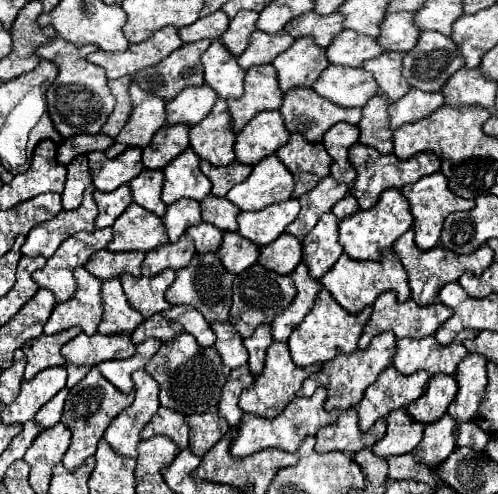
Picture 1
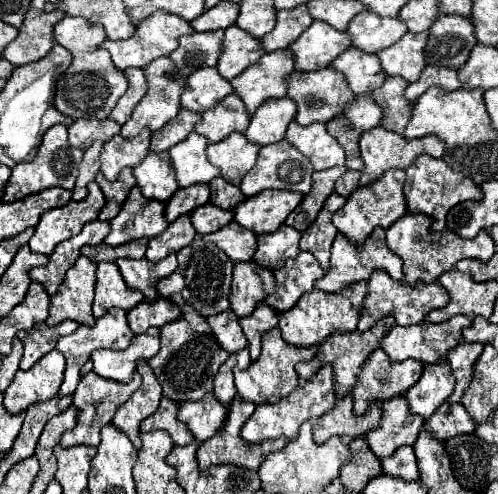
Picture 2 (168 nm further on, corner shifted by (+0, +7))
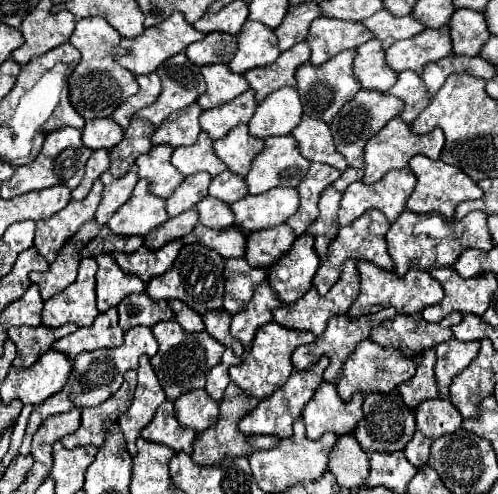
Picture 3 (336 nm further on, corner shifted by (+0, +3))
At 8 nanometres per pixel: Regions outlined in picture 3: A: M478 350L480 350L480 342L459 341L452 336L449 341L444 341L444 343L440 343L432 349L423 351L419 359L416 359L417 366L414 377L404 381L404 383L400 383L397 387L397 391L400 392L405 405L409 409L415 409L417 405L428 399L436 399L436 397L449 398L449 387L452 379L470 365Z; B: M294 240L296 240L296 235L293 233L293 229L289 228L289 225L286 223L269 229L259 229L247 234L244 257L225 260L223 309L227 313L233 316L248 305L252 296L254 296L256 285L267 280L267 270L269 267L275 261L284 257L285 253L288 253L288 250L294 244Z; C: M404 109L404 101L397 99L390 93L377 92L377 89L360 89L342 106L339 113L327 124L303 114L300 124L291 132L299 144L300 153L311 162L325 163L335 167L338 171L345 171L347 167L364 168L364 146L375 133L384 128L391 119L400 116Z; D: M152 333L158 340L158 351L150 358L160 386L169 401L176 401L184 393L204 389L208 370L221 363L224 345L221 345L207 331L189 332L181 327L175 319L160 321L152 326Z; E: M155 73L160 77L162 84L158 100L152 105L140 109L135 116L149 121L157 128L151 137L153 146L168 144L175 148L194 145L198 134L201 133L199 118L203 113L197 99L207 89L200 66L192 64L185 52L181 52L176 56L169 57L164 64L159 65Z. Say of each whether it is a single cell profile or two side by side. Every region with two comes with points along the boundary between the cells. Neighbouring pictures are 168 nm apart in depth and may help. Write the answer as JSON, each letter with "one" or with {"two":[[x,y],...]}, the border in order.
{"A":{"two":[[433,347],[435,352],[433,376],[439,396]]},"B":{"two":[[244,257],[250,264],[266,270]]},"C":{"two":[[329,124],[335,148],[349,166]]},"D":"one","E":{"two":[[196,102],[194,101],[172,112],[156,127]]}}

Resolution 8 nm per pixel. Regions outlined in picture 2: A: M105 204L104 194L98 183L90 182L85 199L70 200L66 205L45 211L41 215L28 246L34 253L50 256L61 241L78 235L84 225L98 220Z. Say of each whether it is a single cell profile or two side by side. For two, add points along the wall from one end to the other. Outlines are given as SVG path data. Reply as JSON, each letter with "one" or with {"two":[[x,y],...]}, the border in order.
{"A":"one"}

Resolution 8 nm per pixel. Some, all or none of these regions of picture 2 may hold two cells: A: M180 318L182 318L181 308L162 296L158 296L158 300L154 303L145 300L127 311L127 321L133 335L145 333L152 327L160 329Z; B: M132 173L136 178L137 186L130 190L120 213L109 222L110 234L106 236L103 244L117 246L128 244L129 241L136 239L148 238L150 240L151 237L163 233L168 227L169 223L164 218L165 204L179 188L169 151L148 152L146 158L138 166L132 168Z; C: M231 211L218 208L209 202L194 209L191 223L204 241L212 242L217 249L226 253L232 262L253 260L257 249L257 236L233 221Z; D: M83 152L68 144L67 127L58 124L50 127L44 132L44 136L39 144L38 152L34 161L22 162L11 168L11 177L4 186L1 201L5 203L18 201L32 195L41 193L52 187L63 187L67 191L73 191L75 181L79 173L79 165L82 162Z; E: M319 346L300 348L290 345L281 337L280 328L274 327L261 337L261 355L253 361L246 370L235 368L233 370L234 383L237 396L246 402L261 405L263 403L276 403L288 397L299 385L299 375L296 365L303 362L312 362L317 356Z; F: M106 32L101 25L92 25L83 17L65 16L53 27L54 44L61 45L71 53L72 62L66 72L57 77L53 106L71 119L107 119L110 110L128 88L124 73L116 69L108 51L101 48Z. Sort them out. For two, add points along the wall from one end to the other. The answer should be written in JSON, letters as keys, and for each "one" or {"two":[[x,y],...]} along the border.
{"A":"one","B":{"two":[[137,185],[147,198],[160,200],[165,203]]},"C":{"two":[[232,221],[230,220],[203,236]]},"D":"one","E":"one","F":"one"}

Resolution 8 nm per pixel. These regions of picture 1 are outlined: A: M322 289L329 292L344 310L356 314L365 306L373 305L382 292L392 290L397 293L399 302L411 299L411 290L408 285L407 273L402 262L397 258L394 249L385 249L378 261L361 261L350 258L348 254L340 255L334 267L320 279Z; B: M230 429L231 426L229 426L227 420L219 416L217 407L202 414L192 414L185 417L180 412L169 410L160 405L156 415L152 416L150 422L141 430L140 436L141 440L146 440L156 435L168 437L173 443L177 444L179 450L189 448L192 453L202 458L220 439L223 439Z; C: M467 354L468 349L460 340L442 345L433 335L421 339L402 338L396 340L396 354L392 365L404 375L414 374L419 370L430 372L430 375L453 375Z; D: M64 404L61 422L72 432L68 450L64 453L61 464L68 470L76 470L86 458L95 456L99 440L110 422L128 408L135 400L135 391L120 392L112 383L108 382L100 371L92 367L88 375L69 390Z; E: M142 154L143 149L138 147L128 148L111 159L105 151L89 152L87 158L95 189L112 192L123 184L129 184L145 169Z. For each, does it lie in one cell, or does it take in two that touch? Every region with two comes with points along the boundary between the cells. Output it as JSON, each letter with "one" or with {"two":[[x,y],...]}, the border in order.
{"A":"one","B":{"two":[[186,417],[185,422],[189,427],[189,447]]},"C":"one","D":"one","E":"one"}

